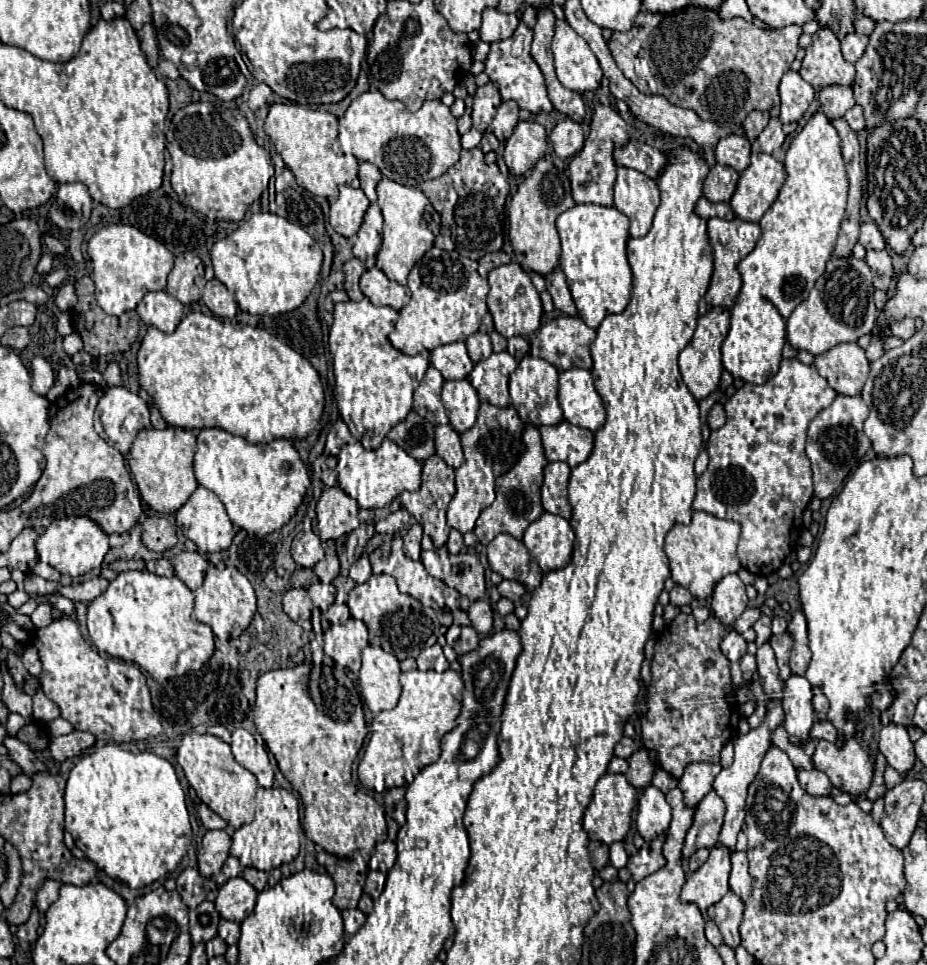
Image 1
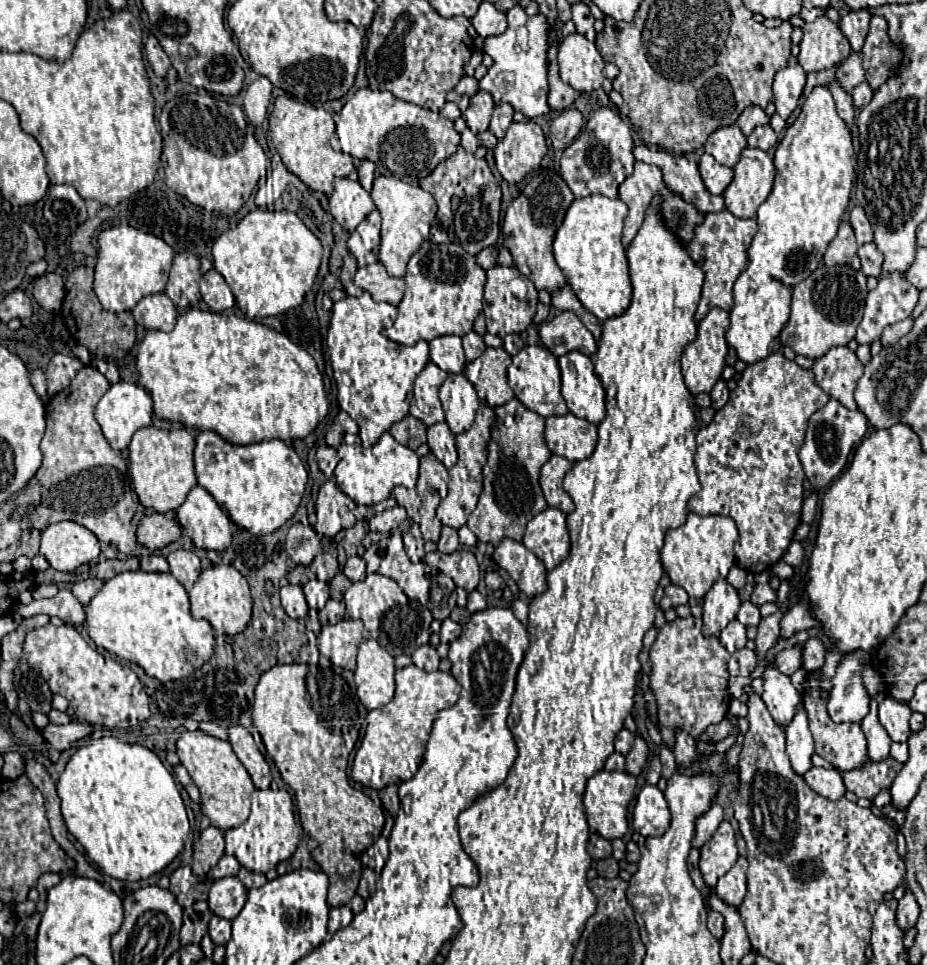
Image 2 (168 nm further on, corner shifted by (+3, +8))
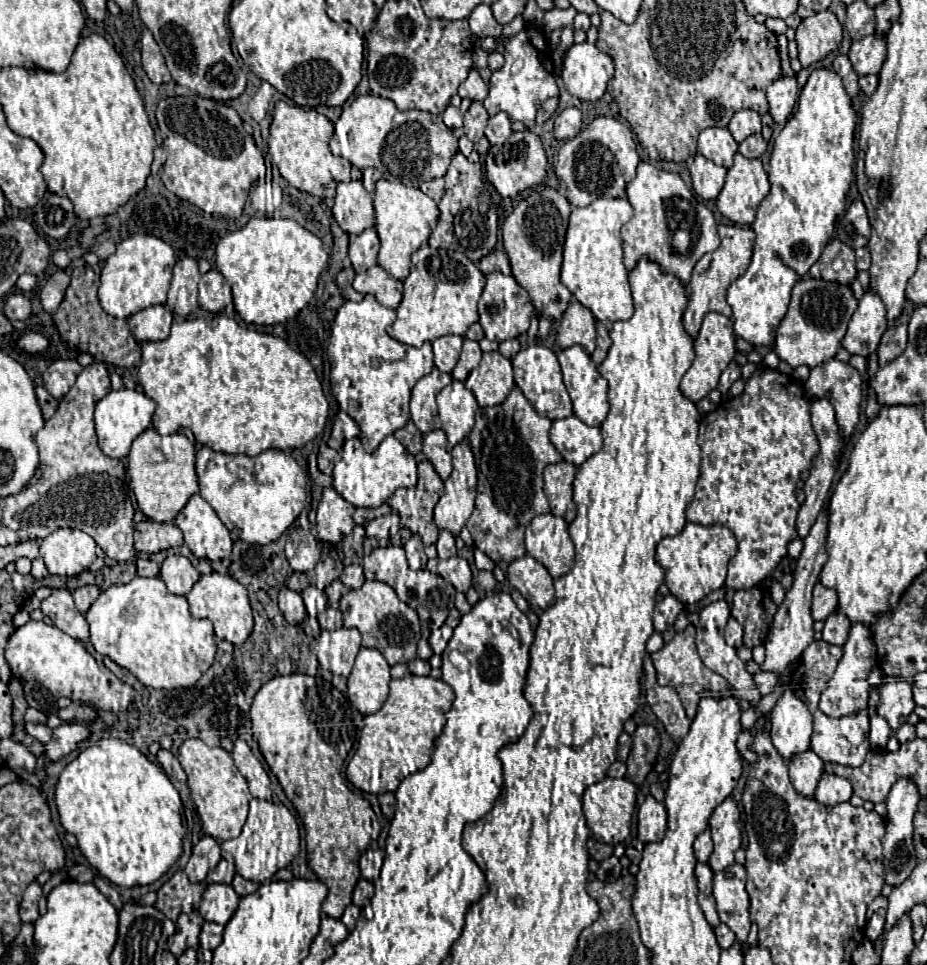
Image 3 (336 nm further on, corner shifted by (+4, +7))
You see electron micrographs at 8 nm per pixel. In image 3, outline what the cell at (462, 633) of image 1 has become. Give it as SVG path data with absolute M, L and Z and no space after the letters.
M446 624L442 628L438 628L438 630L434 630L430 634L430 638L428 638L428 644L430 644L432 652L434 654L442 654L446 644L448 644L448 640L450 640L450 636L452 636L452 628L448 628Z

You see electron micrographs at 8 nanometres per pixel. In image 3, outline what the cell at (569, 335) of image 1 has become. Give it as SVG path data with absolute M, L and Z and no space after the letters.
M572 300L558 328L558 344L562 348L570 348L572 344L580 344L588 354L594 352L596 344L596 318L594 314L582 306L578 300Z

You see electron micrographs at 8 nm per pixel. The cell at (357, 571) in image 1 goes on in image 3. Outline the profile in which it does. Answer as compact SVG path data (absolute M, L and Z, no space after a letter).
M350 564L350 566L346 566L346 568L342 570L342 574L340 574L340 582L342 582L346 588L350 588L350 590L360 588L360 586L364 584L362 566L360 566L360 564Z

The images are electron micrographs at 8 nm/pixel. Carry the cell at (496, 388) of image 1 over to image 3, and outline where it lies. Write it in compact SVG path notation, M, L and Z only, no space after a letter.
M488 352L482 356L480 366L470 372L464 384L468 390L472 390L482 408L502 404L514 386L512 364L500 352Z

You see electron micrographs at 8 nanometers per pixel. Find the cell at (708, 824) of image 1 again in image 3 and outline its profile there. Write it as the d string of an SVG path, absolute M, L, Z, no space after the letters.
M706 830L706 832L702 832L698 838L696 838L696 842L694 842L694 854L696 854L696 858L698 858L698 862L708 862L708 858L710 858L710 854L712 854L712 838L710 838L710 830Z

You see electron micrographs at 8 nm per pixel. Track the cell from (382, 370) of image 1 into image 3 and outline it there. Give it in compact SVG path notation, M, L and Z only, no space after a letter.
M364 296L362 302L344 302L338 308L328 354L332 368L332 392L340 408L360 426L359 438L366 452L374 452L378 444L402 428L410 420L410 392L414 384L432 372L432 344L422 348L406 346L394 340L386 330L396 320L396 310Z

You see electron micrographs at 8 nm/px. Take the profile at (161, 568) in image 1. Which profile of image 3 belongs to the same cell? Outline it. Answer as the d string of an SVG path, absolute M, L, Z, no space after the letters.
M138 556L136 564L138 564L138 576L158 576L160 572L160 566L152 562L148 556Z

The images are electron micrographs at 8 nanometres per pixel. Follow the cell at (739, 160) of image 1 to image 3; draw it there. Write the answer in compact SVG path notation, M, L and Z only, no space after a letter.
M706 128L698 136L698 154L702 154L718 166L730 168L736 152L738 142L732 138L728 128Z

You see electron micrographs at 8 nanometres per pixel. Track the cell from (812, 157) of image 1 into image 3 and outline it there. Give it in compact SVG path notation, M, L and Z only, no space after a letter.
M832 68L814 70L800 92L796 114L786 122L786 126L782 128L772 146L770 170L768 170L770 192L762 200L756 212L756 220L752 224L756 239L751 263L746 274L740 276L736 282L732 282L728 288L728 304L734 310L734 334L738 338L744 338L754 346L766 346L772 342L774 332L788 310L790 292L794 284L798 282L800 276L808 274L810 266L820 258L820 252L832 238L836 216L844 210L846 194L854 180L855 130L856 110L852 106L852 98L848 96L842 84L842 78Z

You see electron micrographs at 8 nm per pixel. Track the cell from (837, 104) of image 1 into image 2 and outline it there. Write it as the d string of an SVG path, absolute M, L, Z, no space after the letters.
M851 53L839 67L835 73L839 85L843 87L843 91L853 91L859 83L865 81L865 71L861 67L861 53Z

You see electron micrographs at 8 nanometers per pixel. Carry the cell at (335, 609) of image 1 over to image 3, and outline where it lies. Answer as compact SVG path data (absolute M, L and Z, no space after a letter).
M327 607L326 611L318 616L318 622L322 630L333 631L343 626L343 617L339 609Z

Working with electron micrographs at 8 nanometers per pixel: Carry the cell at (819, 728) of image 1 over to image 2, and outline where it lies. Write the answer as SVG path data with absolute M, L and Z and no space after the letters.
M863 651L849 653L841 659L833 677L833 691L827 713L835 723L859 723L869 713L869 695L861 683L861 669L867 655Z

